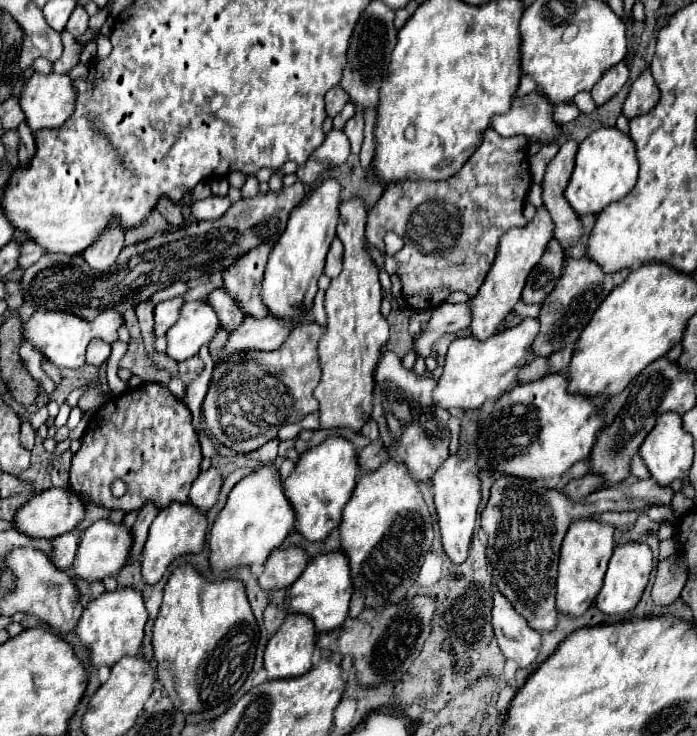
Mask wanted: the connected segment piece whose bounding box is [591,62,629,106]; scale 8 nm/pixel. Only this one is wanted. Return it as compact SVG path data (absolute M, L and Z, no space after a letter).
M623 62L617 64L617 66L613 66L611 70L607 70L601 76L601 80L597 82L597 86L593 86L593 90L591 90L591 96L593 96L595 104L601 106L607 100L611 100L623 88L623 84L627 82L627 78L629 78L629 70L627 70L627 66Z

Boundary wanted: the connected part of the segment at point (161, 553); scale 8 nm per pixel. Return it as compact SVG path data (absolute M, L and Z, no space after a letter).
M173 502L167 508L163 508L159 512L159 516L155 518L155 522L151 524L145 548L143 548L143 578L149 584L155 584L161 580L161 576L165 574L167 566L171 564L171 560L175 556L183 556L183 554L199 554L203 550L205 544L205 536L207 536L207 516L205 512L197 510L193 504L181 504L181 502Z

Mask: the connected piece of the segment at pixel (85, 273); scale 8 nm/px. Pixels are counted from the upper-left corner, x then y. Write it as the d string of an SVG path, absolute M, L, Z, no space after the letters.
M295 182L289 188L283 188L279 192L269 190L267 194L257 194L255 198L243 198L235 204L231 204L231 208L225 212L225 216L221 216L215 222L191 222L189 226L181 228L181 230L171 230L163 236L155 236L147 242L139 242L135 246L127 246L121 250L117 262L113 268L105 270L105 272L93 272L91 266L83 260L81 254L69 256L69 254L45 254L41 260L37 260L33 266L29 266L23 272L21 284L23 284L23 294L25 300L31 302L37 310L61 310L61 312L73 312L85 320L93 320L97 314L101 314L103 310L117 310L117 312L125 312L127 308L135 306L139 300L147 300L151 298L155 292L167 288L169 284L183 280L189 282L191 278L199 278L205 274L213 274L219 270L225 270L227 266L231 266L239 256L247 254L249 250L253 250L255 246L259 246L261 242L265 244L275 244L277 238L283 234L285 226L287 226L287 218L291 214L291 210L305 198L305 186L301 182Z

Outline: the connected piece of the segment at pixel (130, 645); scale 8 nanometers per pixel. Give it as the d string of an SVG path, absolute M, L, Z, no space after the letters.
M117 588L115 592L105 592L91 600L77 624L77 636L85 646L89 646L93 666L113 666L123 656L135 656L143 642L143 628L147 622L147 610L143 606L143 596L135 588Z

